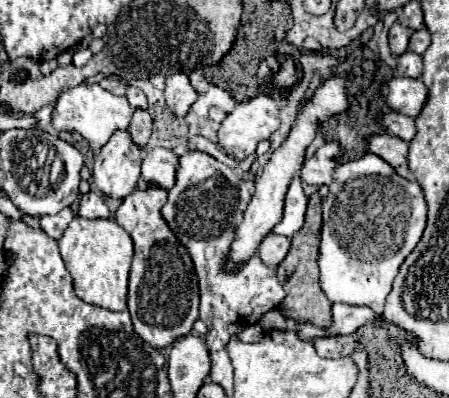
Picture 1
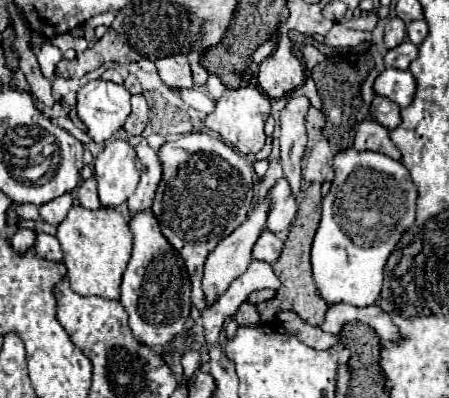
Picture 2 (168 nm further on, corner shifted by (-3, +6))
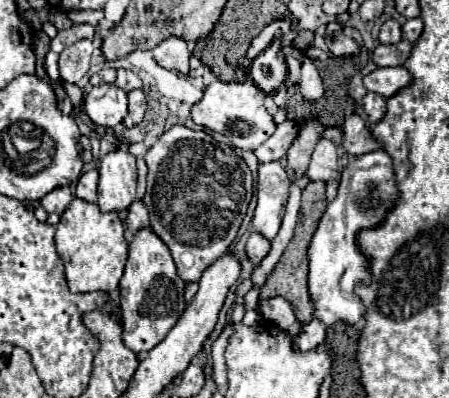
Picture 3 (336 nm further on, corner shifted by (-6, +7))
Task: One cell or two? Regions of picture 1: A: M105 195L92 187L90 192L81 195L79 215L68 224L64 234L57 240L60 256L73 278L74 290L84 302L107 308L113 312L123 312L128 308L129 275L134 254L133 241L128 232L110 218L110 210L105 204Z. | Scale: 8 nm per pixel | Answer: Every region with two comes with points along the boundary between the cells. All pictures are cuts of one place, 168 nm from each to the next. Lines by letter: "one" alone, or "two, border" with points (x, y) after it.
A: two, border (79, 214), (81, 217), (87, 218), (109, 218)

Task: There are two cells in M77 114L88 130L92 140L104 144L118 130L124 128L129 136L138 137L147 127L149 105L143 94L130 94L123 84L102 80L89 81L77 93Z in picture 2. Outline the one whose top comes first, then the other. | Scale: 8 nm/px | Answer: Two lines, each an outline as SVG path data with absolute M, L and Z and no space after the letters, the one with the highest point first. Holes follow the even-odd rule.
M102 78L89 81L77 93L77 114L88 130L92 140L99 144L104 144L118 130L123 129L123 125L132 106L130 104L132 94L123 86L116 82L102 80Z
M143 94L132 95L130 104L132 109L129 117L125 120L123 128L128 132L129 136L138 137L147 127L149 105L147 105Z

